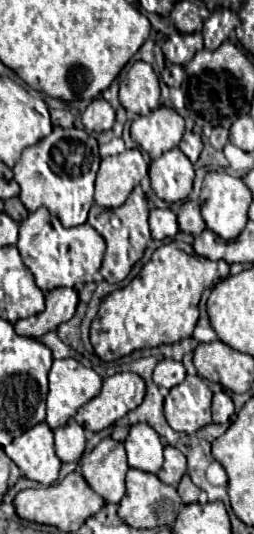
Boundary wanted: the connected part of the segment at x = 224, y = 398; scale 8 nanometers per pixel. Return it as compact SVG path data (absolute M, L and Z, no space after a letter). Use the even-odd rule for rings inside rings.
M212 383L210 387L214 391L214 401L212 401L214 423L228 423L230 417L234 415L234 403L230 399L230 393L224 387L216 385L216 383Z

